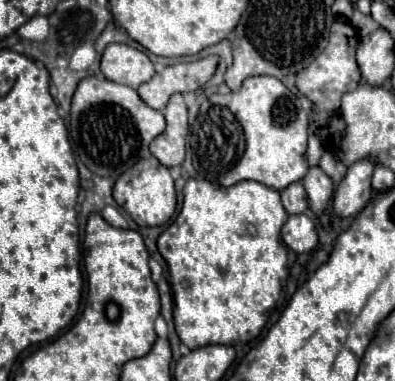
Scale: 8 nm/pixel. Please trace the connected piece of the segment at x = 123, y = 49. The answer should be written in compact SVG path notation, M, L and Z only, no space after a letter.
M109 44L105 48L101 56L101 72L107 80L131 88L139 88L155 74L151 60L141 50L127 44Z

